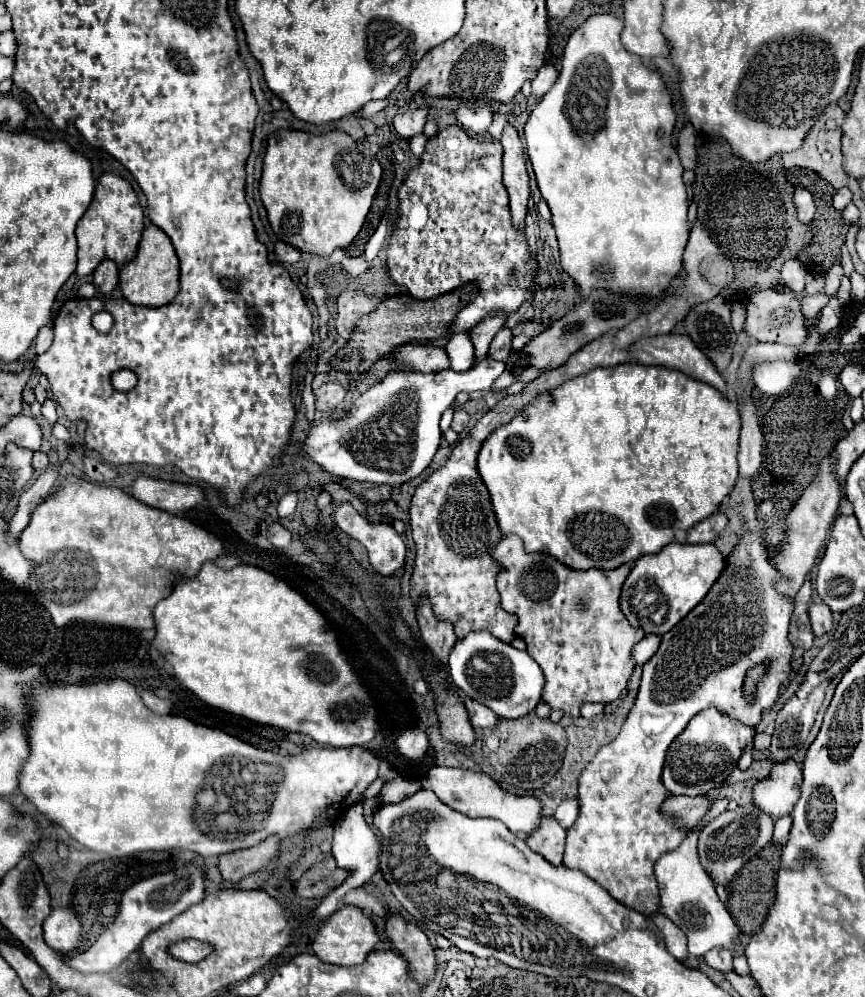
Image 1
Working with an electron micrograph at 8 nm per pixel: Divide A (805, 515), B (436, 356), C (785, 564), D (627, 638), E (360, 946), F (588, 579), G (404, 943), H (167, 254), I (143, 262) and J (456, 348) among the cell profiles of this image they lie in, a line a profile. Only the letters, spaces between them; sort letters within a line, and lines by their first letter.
A C
B
D F
E
G
H I
J

